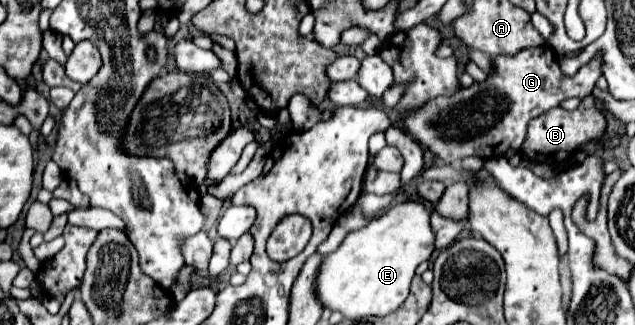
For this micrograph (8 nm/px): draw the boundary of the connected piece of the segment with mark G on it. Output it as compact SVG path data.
M548 45L522 49L516 55L498 55L492 61L492 73L486 81L474 81L470 87L460 87L452 95L434 97L420 109L404 113L402 127L448 165L470 155L486 161L504 157L510 149L520 151L532 119L560 107L564 99L592 95L596 81L602 77L602 65L604 57L596 53L574 77L566 77L560 71L558 55Z

